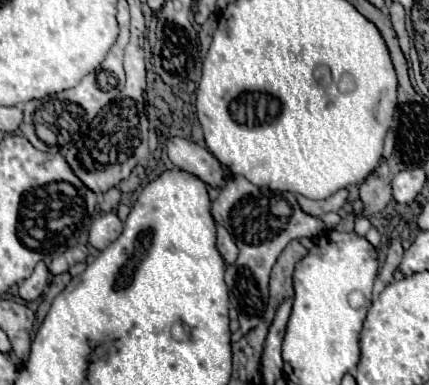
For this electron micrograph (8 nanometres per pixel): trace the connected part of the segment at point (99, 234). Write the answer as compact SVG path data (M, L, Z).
M115 212L101 214L99 218L93 220L91 230L89 230L89 244L97 250L105 250L123 230L121 220L117 218Z

